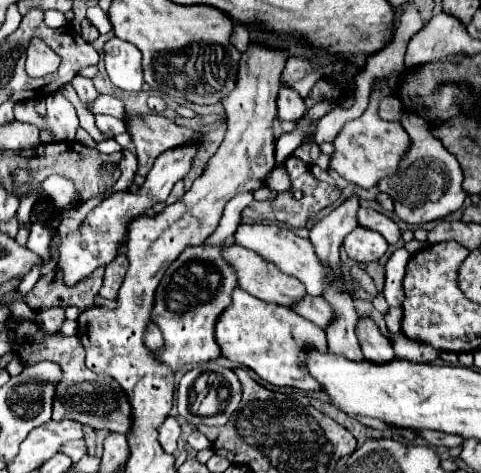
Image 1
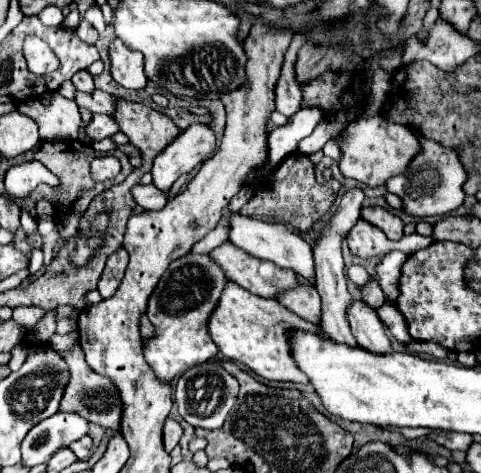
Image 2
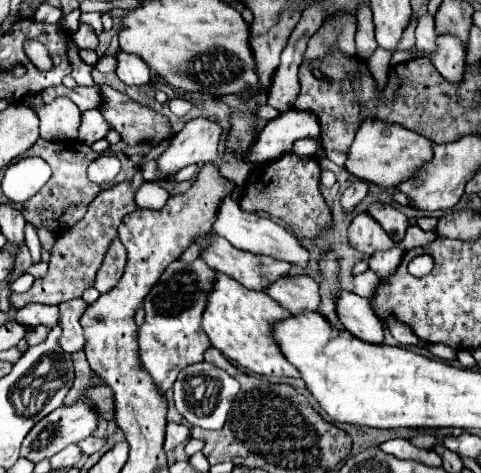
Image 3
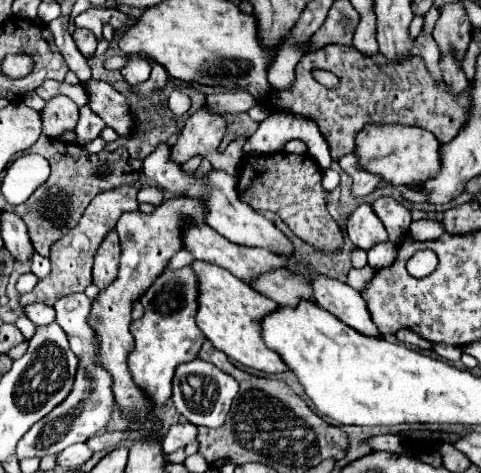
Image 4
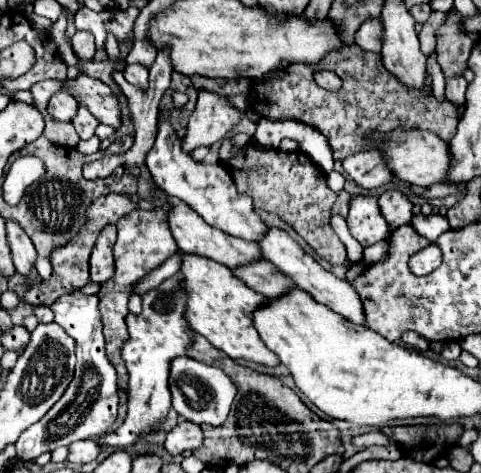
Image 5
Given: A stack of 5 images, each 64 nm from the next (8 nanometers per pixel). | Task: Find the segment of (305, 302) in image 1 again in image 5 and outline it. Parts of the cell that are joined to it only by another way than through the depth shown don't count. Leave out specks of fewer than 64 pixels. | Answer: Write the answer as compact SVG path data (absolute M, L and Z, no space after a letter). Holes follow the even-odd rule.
M256 260L252 264L240 264L240 268L232 270L236 278L244 280L252 290L260 292L266 298L276 298L294 288L292 280L288 280L274 264L266 260Z

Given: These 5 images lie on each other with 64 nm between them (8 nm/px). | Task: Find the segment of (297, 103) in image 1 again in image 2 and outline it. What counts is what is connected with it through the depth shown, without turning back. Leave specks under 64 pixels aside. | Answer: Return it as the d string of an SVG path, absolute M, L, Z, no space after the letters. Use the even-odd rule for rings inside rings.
M296 32L292 36L292 42L284 56L280 80L276 82L276 110L284 116L292 116L296 110L300 110L300 84L296 80L294 64L296 64L298 50L304 46L306 40L308 40L308 34L304 32Z

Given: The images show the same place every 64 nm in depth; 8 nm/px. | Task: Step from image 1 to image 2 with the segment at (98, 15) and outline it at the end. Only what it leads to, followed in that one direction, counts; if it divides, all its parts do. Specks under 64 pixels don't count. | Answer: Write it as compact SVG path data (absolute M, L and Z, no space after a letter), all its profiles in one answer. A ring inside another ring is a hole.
M99 7L88 8L88 10L86 10L86 14L84 14L84 20L88 20L92 26L96 26L96 30L99 33L102 33L107 27Z

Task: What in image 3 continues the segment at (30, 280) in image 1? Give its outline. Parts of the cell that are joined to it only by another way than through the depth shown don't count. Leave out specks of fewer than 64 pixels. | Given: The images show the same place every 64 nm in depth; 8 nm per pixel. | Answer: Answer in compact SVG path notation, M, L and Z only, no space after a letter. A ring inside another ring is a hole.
M26 224L26 246L30 248L32 260L38 262L38 260L40 260L40 240L38 240L36 230L34 230L32 224Z

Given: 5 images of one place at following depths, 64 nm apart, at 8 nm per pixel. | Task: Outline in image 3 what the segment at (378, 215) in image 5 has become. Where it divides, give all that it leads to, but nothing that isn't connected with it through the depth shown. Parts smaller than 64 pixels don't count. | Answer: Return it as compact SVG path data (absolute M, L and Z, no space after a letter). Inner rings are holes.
M360 212L358 216L354 216L348 228L348 240L362 254L372 254L376 250L386 250L394 246L394 242L388 240L384 228L380 228L380 224L376 224L376 220L368 216L368 212Z

